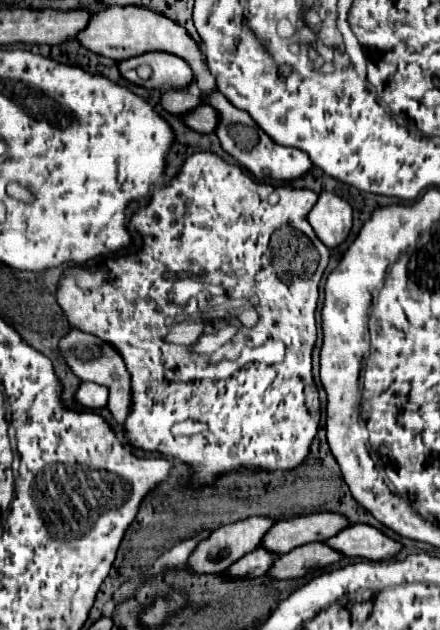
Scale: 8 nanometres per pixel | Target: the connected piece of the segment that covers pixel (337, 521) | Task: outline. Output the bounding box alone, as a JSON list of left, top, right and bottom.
[261,512,349,554]

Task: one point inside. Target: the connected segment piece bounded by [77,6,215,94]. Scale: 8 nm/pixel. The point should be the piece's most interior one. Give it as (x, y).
(119, 32)

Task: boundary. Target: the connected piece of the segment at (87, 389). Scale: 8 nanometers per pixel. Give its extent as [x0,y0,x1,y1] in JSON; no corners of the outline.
[75,382,107,408]

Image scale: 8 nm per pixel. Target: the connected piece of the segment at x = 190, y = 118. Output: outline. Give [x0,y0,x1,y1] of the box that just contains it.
[181,104,217,134]

